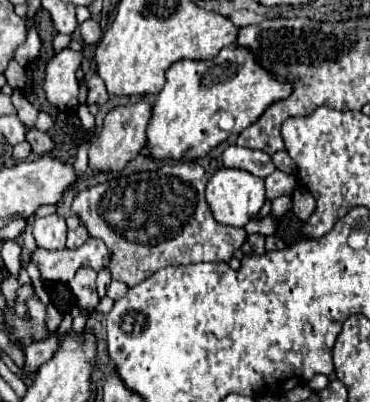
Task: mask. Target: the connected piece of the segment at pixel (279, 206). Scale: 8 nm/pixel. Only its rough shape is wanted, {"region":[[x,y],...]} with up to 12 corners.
{"region":[[279,195],[271,213],[279,219],[293,207],[293,195]]}

